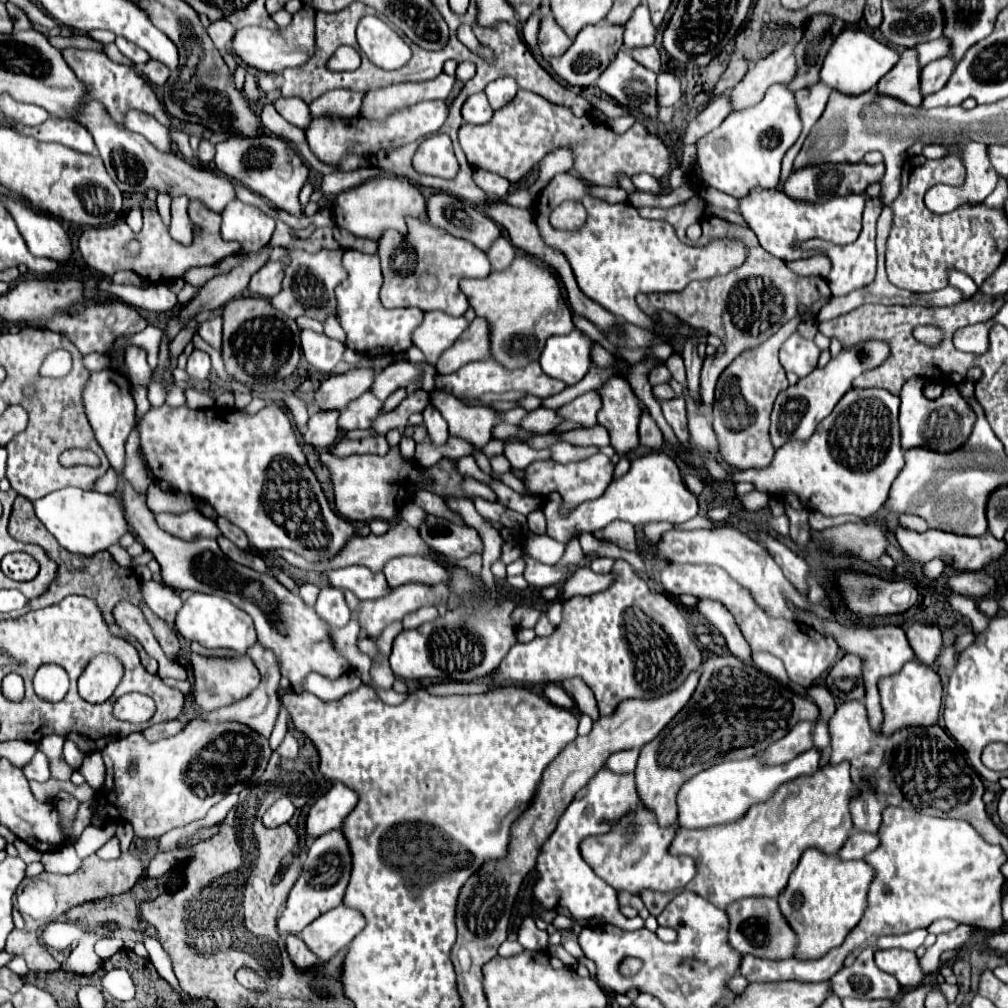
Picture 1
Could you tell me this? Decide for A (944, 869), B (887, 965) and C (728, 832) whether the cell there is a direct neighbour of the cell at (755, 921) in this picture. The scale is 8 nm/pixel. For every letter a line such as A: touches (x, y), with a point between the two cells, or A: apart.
A: touches (765, 958)
B: apart
C: touches (751, 896)

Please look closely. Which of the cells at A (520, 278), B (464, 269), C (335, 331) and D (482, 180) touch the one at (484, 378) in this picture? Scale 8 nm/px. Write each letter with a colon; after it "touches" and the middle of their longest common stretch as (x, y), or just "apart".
A: touches (514, 369)
B: apart
C: apart
D: apart

